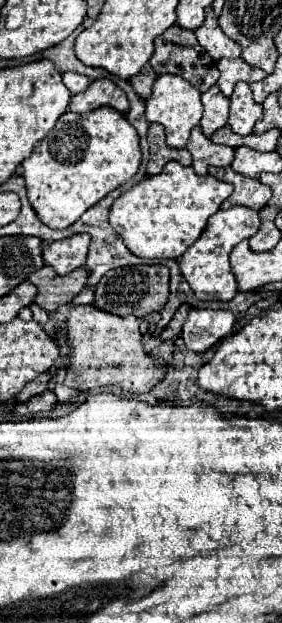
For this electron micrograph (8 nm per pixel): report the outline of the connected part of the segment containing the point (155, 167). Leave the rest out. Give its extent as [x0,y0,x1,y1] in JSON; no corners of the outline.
[148,124,192,174]

